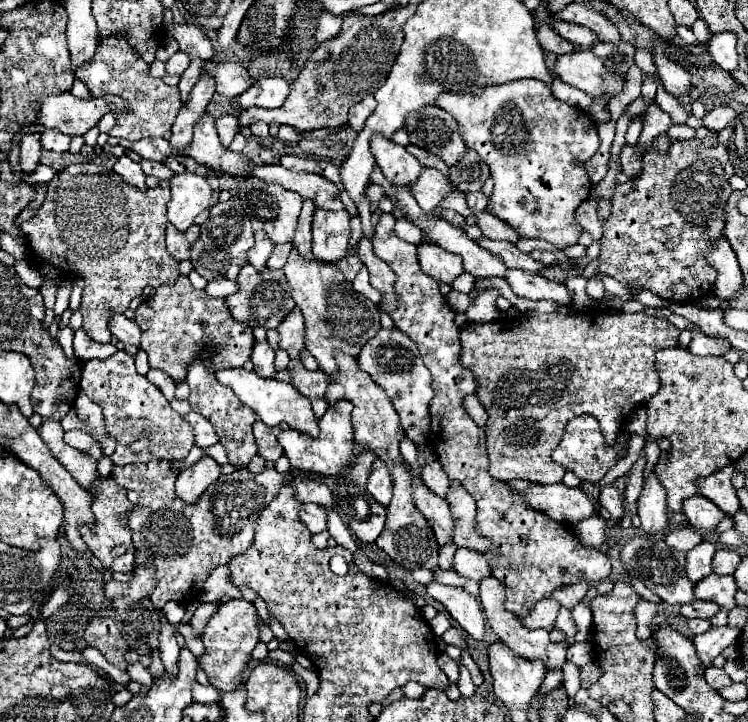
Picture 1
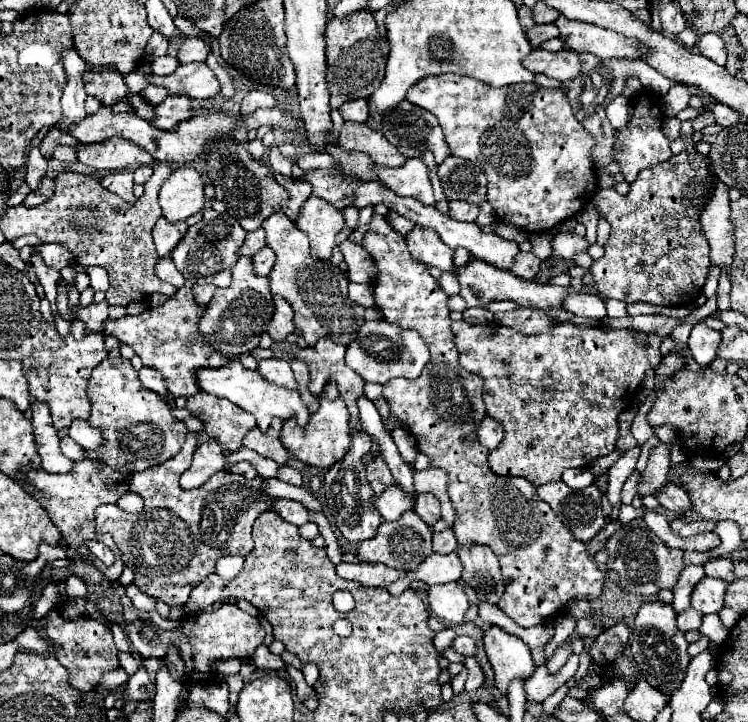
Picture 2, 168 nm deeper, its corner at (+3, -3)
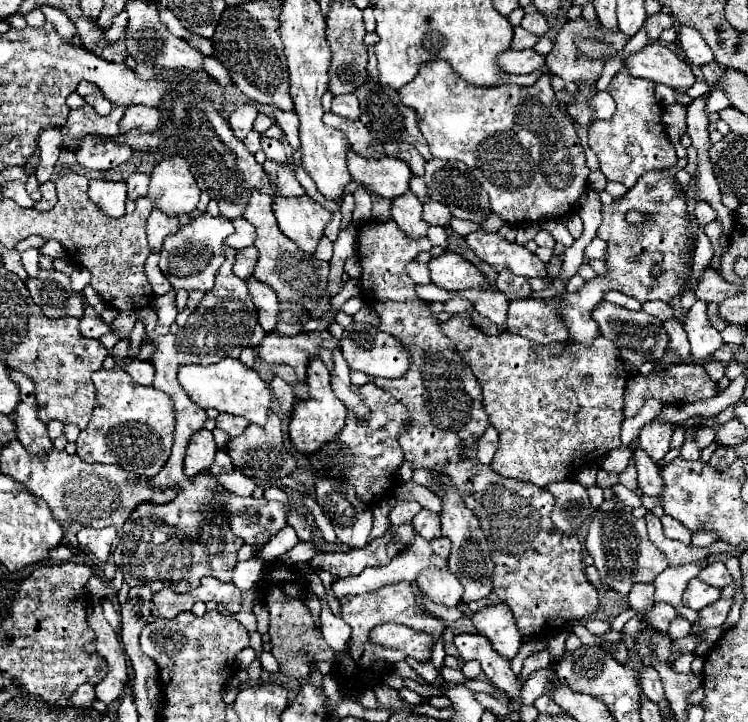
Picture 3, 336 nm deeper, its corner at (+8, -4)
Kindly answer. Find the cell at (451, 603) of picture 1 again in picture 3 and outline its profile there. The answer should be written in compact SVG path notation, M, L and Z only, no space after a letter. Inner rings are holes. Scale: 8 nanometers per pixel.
M423 570L417 578L417 586L437 604L457 606L461 602L463 586L449 570Z

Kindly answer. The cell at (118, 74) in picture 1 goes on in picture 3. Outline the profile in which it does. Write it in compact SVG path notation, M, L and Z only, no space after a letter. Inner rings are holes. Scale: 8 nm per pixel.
M79 82L77 92L79 92L79 94L85 98L85 102L87 102L89 106L93 106L99 114L109 114L109 112L111 112L113 104L103 96L103 92L101 92L95 84L91 84L91 82Z

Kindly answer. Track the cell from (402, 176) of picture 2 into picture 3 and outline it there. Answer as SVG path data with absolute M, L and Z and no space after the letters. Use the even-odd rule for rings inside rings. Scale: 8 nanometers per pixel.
M347 154L347 166L355 180L367 182L373 190L377 190L383 198L397 198L409 190L411 168L407 162L399 158L381 158L381 160L367 160L359 154Z

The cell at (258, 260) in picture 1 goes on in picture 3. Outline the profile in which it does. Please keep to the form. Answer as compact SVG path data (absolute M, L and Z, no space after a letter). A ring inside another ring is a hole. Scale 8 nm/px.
M235 218L231 220L235 226L235 232L231 234L231 238L227 238L227 246L235 248L235 250L243 250L247 246L251 246L257 238L255 228L245 220L245 218Z

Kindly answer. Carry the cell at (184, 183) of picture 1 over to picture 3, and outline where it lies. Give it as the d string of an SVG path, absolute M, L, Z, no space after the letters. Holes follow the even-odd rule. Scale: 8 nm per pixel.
M181 156L163 160L151 174L149 198L153 204L171 216L191 214L197 208L201 190L193 174L189 172L187 162Z

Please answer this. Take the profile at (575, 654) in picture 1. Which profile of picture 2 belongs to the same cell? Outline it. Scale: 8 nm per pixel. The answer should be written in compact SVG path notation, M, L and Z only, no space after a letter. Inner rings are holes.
M570 655L570 661L560 669L560 673L556 673L556 677L552 677L548 673L546 665L536 667L536 671L526 679L526 685L524 685L526 697L532 701L544 701L558 687L562 687L566 681L570 681L576 671L578 671L578 655Z

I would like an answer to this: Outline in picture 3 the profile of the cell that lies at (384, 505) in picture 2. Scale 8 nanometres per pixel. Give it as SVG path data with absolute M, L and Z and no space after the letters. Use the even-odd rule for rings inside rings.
M399 500L393 510L389 512L389 520L391 524L403 524L403 522L411 522L413 516L421 510L421 506L417 502L411 502L411 500Z

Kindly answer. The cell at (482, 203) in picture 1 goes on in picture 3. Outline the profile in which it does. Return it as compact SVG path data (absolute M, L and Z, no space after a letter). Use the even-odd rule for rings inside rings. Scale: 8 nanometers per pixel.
M425 202L423 204L423 218L427 218L427 222L431 226L447 226L451 222L453 214L449 212L449 208L445 204Z

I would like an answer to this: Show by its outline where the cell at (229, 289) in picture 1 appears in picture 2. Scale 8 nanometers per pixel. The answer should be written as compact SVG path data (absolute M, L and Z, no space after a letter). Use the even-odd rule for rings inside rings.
M194 285L192 287L192 293L194 293L194 301L198 303L198 305L208 305L208 301L212 299L212 295L214 295L214 287L212 285Z

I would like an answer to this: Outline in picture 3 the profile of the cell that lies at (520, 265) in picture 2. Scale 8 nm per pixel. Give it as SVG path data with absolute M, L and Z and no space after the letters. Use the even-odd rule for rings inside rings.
M501 270L495 286L497 286L509 300L521 300L521 298L529 298L529 296L531 296L529 278L517 276L517 274L513 274L511 270Z

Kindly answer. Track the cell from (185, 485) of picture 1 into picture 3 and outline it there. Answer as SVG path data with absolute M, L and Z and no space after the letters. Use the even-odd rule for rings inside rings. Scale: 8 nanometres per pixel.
M209 430L195 432L195 438L191 438L185 454L185 476L193 478L203 470L209 470L217 454L217 444L213 440L213 434Z

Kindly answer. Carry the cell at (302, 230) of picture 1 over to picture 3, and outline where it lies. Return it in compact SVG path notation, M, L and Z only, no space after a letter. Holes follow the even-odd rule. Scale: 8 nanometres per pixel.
M267 160L263 164L265 172L271 178L271 186L275 188L273 198L291 198L291 196L303 196L305 188L297 182L291 164L275 164L271 160Z

